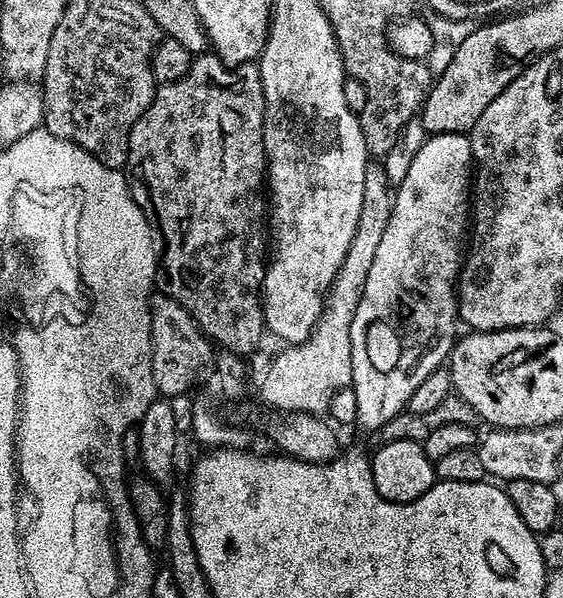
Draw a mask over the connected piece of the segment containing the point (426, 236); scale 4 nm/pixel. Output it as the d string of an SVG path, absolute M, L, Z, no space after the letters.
M437 133L428 136L427 141L417 151L413 164L405 174L405 179L393 193L393 211L389 215L389 223L385 227L385 236L377 247L377 255L373 255L373 268L369 270L369 279L365 279L365 291L361 295L361 303L357 303L357 315L353 315L351 328L351 354L353 355L353 371L351 372L350 388L357 395L357 421L367 429L382 430L389 419L404 412L409 403L409 395L417 391L417 386L423 382L425 375L440 368L450 358L452 348L457 340L457 282L459 271L465 260L465 233L463 237L463 216L468 216L469 205L463 202L463 192L470 190L473 185L473 158L471 155L470 136L462 133Z

